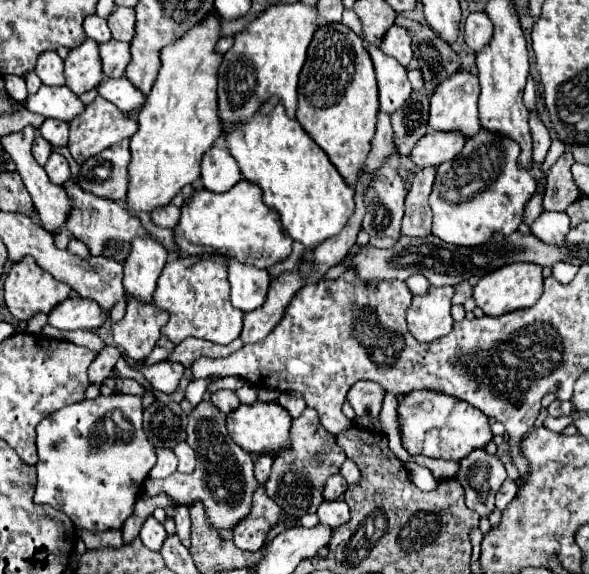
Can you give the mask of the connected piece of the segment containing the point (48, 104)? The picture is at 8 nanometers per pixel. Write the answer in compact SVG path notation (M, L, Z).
M42 84L36 94L30 94L24 100L24 108L44 118L56 118L56 120L70 122L84 110L84 104L68 86Z

